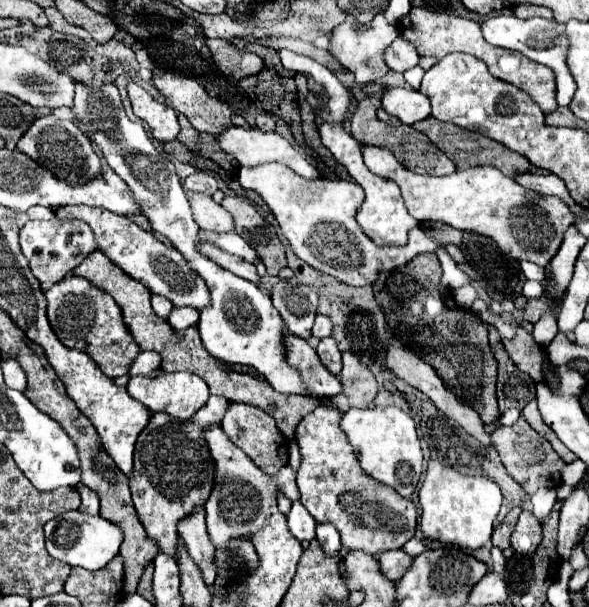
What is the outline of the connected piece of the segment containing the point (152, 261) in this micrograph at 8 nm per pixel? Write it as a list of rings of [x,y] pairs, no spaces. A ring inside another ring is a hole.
[[[76,205],[74,207],[60,207],[60,209],[56,209],[56,215],[64,217],[64,219],[70,217],[70,219],[86,221],[98,239],[98,249],[114,265],[118,265],[124,273],[128,273],[130,277],[144,283],[150,289],[150,293],[168,297],[176,307],[188,305],[188,307],[202,311],[204,305],[208,305],[208,289],[206,289],[204,281],[188,267],[184,257],[176,249],[166,247],[152,233],[140,229],[128,217],[116,215],[116,213],[100,209],[100,207],[84,207],[84,205],[82,207],[80,205],[78,207]]]

